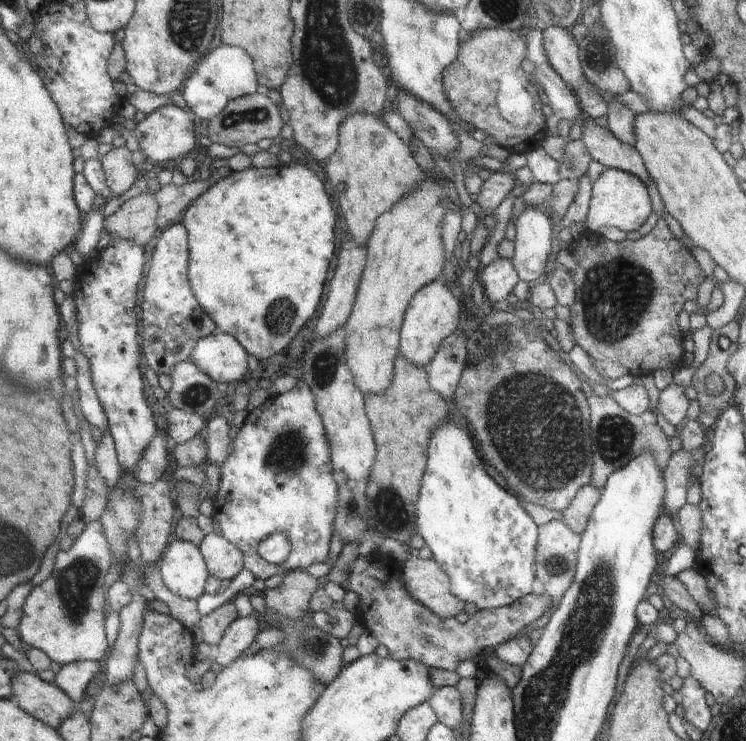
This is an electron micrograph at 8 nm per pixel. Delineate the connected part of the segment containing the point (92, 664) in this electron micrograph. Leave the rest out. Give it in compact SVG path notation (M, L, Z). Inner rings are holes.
M83 660L79 663L62 665L56 674L54 684L58 685L73 701L76 706L84 702L86 690L90 682L102 675L99 661Z

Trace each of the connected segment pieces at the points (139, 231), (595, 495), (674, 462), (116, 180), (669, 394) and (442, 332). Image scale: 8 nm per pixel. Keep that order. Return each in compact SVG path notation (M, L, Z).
M152 186L148 192L125 201L120 209L111 216L104 218L104 226L111 236L111 240L130 239L140 245L146 245L154 236L156 230L156 214L159 214L158 206L152 192Z
M580 488L568 508L561 513L561 519L568 524L570 530L582 534L586 528L590 513L601 495L600 489Z
M682 447L671 453L667 466L663 471L663 479L666 481L667 501L665 508L668 514L674 516L686 504L686 492L688 492L688 470L692 468L690 455L700 454L699 450L687 451Z
M126 145L122 147L114 147L107 154L102 156L100 161L106 184L114 196L122 194L122 192L126 192L126 190L136 182L136 174L138 174L138 172L136 172L137 166L132 164L132 160L130 160L130 150L128 150Z
M671 383L665 389L660 390L658 396L657 408L667 421L678 429L687 420L686 411L691 402L684 393L685 389L680 384Z
M436 279L423 286L410 299L400 329L399 352L412 364L426 368L440 348L442 340L451 335L460 324L460 300L450 292L446 280Z

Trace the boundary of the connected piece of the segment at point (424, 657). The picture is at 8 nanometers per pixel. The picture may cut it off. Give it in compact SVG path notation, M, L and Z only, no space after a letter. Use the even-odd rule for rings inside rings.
M378 552L369 557L358 555L350 565L345 583L346 591L359 596L357 621L376 638L379 644L388 648L394 660L419 660L429 669L455 671L460 662L477 659L480 650L494 650L508 642L520 630L536 622L552 605L551 599L541 590L528 593L508 606L477 611L467 623L460 623L456 617L443 618L432 612L413 597L405 587L402 568L394 561L385 561Z

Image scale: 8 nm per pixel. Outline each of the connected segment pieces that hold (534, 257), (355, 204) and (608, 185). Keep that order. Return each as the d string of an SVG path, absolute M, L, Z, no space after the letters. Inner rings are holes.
M527 208L516 220L514 254L511 261L515 265L519 280L531 286L542 276L552 240L552 224L542 214L542 208Z
M356 113L341 122L338 150L322 166L333 196L338 198L344 216L342 222L346 222L344 230L364 246L375 230L379 216L390 211L426 178L409 145L386 125L380 115L368 113Z
M608 169L591 187L589 214L586 218L586 229L597 232L602 228L619 228L628 233L642 226L652 214L652 201L647 186L634 173L620 169Z

